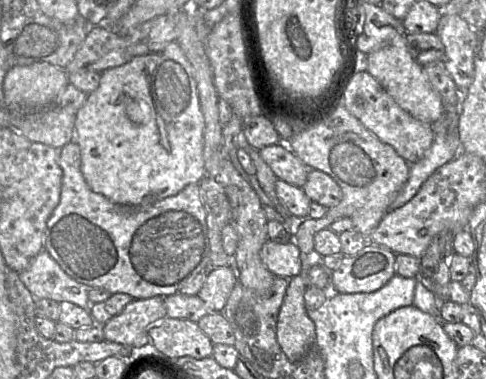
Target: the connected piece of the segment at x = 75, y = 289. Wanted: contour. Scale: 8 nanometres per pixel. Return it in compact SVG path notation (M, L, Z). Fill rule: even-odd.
M44 249L32 260L29 267L18 275L34 299L52 299L58 303L71 302L90 312L91 303L88 299L88 291L91 288L68 276Z

